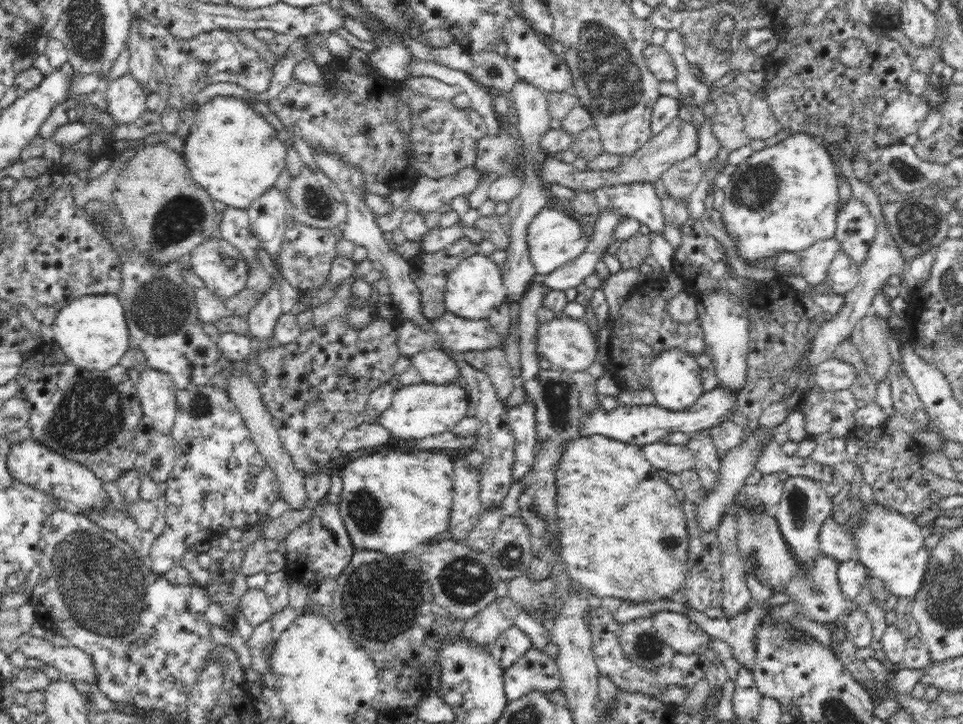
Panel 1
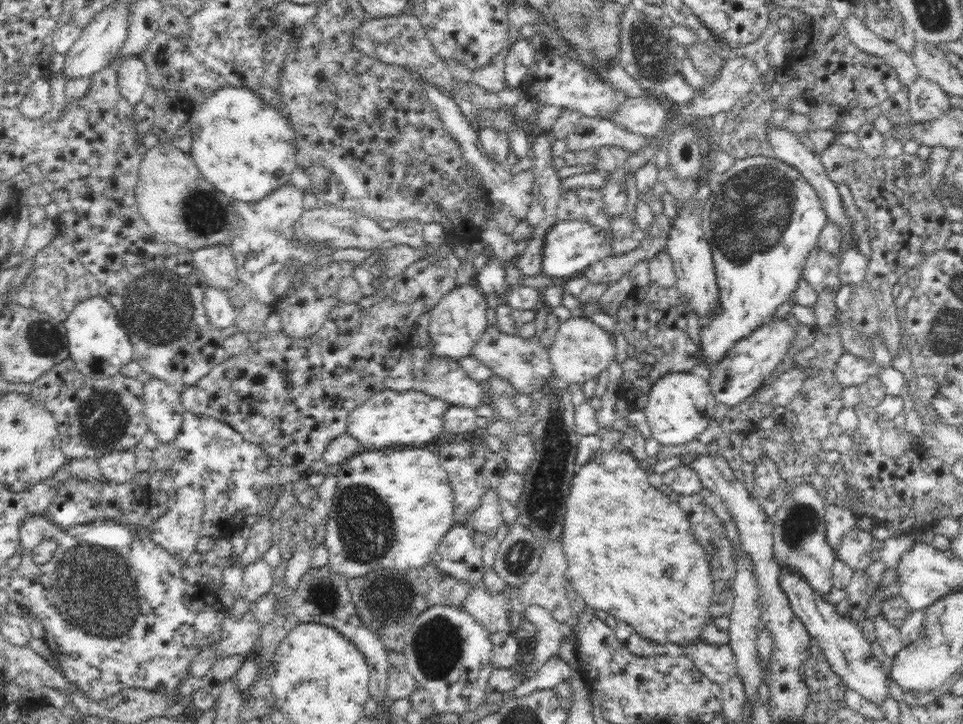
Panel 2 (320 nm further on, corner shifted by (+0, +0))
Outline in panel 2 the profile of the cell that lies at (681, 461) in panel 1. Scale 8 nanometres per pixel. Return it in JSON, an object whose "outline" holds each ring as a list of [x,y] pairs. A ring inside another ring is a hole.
{"outline":[[[686,462],[668,467],[656,480],[673,496],[699,496],[704,491],[698,474],[686,466]]]}

